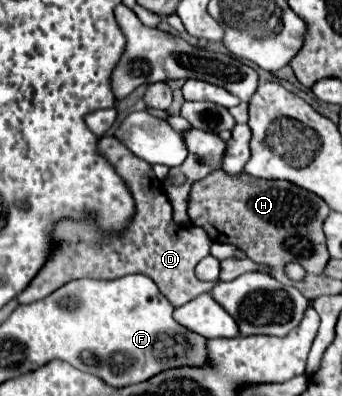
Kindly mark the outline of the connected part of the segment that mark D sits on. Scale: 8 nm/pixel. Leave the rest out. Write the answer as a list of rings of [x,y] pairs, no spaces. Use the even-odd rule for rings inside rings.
[[[104,135],[98,143],[102,155],[114,165],[118,175],[128,183],[134,201],[136,201],[136,215],[128,227],[128,231],[122,237],[102,237],[96,233],[96,227],[88,221],[60,221],[56,227],[56,235],[60,239],[60,245],[56,247],[54,255],[48,259],[44,269],[34,277],[34,281],[18,295],[20,303],[34,303],[68,281],[74,279],[118,279],[122,275],[130,273],[142,273],[148,275],[160,291],[172,301],[174,307],[180,307],[194,297],[206,293],[216,285],[216,281],[198,281],[195,275],[196,265],[210,254],[213,241],[200,227],[191,226],[184,229],[182,225],[176,225],[172,219],[172,205],[162,193],[162,183],[156,179],[152,165],[144,159],[138,159],[132,151],[128,151],[120,141],[116,141],[114,135]]]

